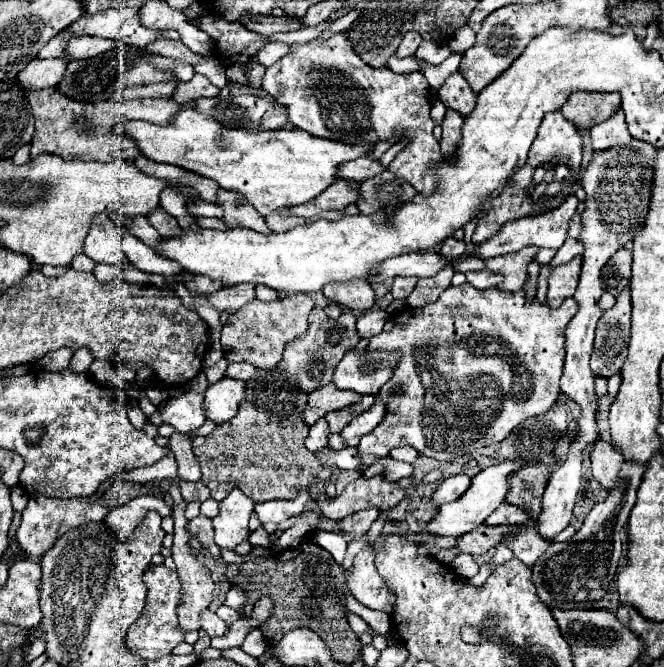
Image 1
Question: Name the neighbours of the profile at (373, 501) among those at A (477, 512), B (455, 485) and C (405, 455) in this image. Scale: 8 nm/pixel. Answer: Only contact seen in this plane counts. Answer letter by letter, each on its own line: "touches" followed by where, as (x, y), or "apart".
A: apart
B: apart
C: apart

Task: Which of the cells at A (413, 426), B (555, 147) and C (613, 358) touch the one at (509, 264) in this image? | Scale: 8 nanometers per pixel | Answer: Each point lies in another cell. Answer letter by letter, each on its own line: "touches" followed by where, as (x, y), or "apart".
A: touches (509, 291)
B: apart
C: apart

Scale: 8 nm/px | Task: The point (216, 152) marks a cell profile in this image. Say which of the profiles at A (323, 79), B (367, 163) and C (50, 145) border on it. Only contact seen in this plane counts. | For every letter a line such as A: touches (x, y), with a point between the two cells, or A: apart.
A: touches (332, 139)
B: touches (347, 162)
C: touches (142, 120)

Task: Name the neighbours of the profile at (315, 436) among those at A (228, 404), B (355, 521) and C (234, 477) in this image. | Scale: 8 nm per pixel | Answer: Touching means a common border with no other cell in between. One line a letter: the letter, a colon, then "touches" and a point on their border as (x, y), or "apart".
A: apart
B: apart
C: touches (305, 444)

